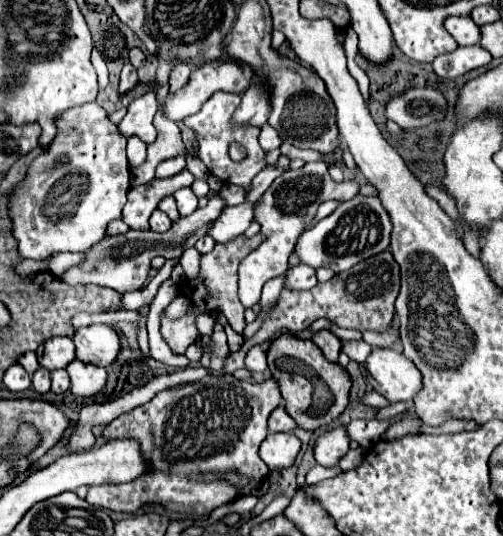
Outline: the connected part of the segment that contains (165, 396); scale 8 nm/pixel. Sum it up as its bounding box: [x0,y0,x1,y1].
[87,375,281,517]

